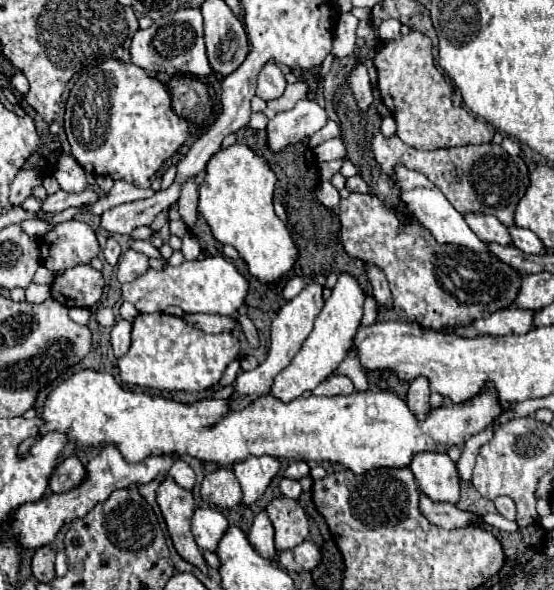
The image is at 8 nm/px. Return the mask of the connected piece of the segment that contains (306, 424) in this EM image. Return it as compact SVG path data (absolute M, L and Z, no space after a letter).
M79 370L73 376L61 380L47 396L39 418L43 426L39 428L39 436L49 432L63 432L73 442L75 450L85 450L91 446L109 446L115 444L125 462L141 462L149 456L191 456L201 462L213 462L219 466L235 466L237 462L247 460L249 456L273 456L277 460L315 460L315 462L339 462L355 474L363 474L373 468L405 468L411 458L419 452L447 452L449 446L461 446L469 436L481 432L493 418L503 410L499 404L493 386L489 384L477 398L465 404L443 404L441 408L433 408L425 420L417 420L415 414L407 408L407 404L385 390L367 390L353 392L349 396L299 396L289 402L281 402L279 398L265 394L255 398L249 406L241 410L231 410L227 398L209 398L195 402L177 402L169 396L141 392L123 388L115 380L111 372L99 370Z

